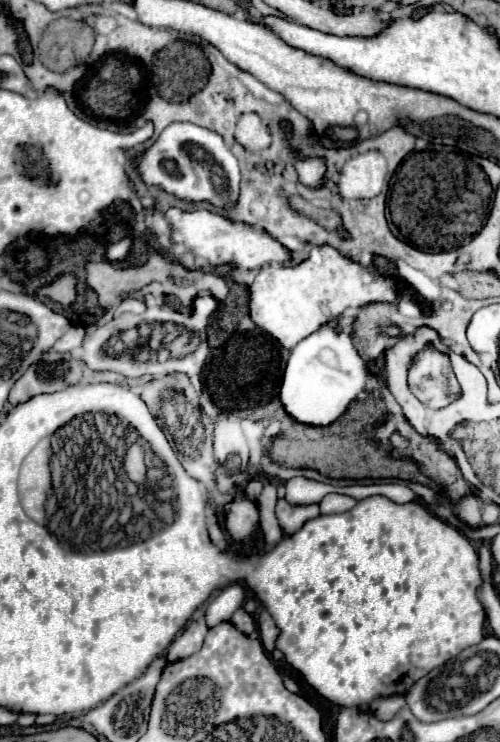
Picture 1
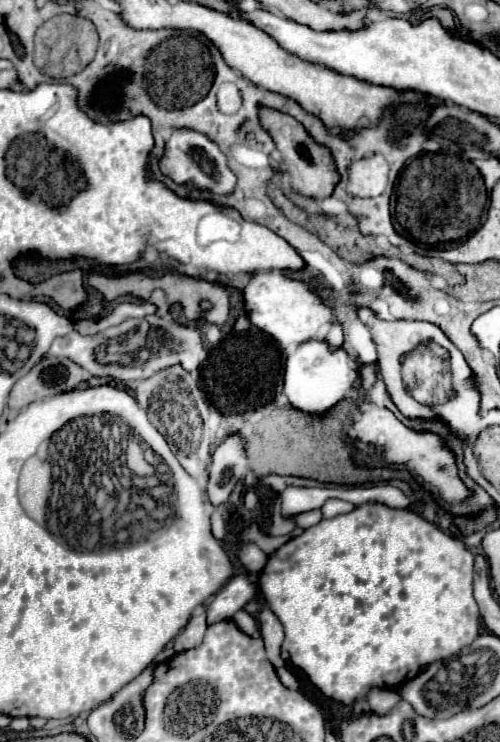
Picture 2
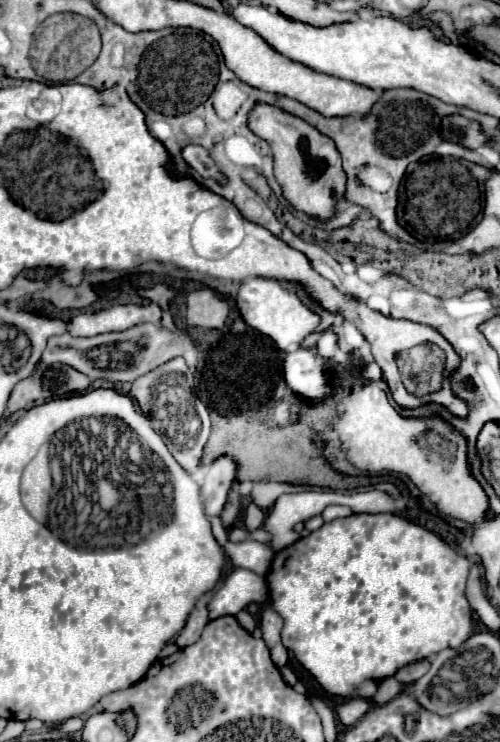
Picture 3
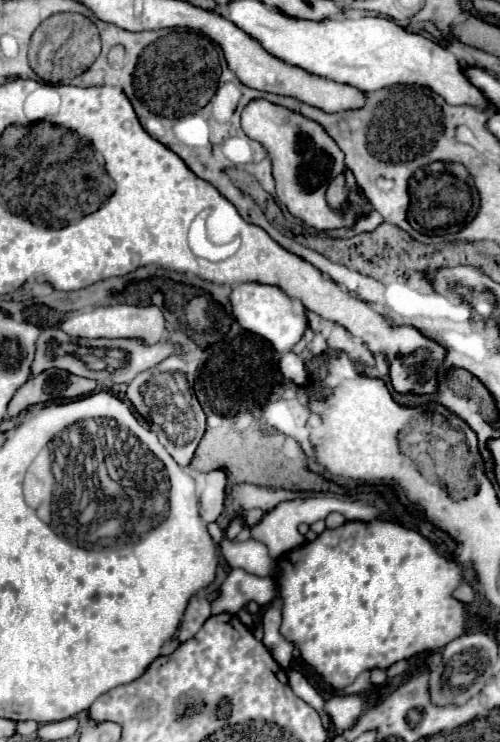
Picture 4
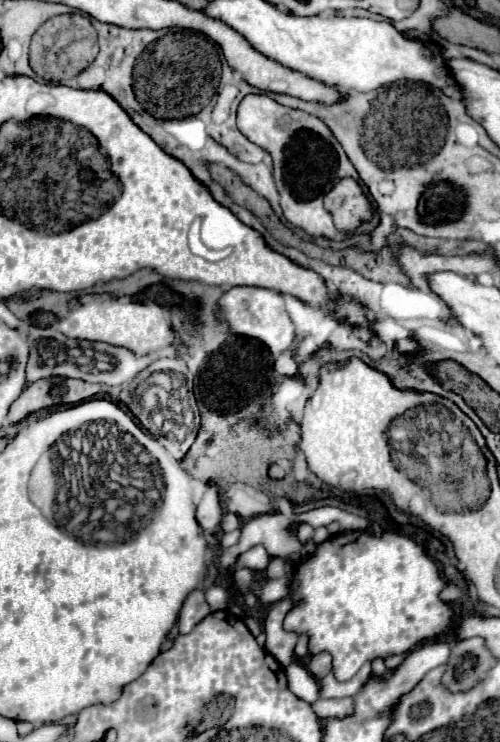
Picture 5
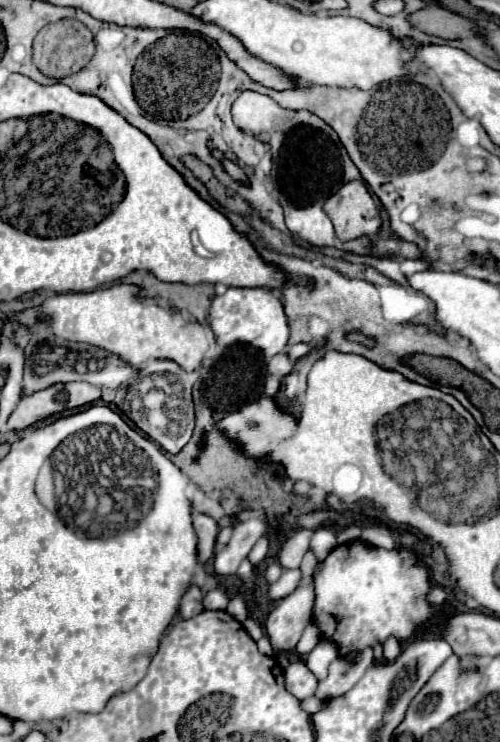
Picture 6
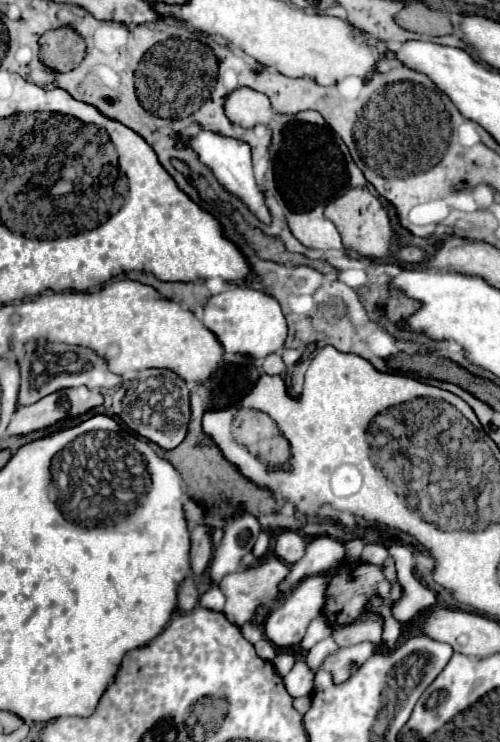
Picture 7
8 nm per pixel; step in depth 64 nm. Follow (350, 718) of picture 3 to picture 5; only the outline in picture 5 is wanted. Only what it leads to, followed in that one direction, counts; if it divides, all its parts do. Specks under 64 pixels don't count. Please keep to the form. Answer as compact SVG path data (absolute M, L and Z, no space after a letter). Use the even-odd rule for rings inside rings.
M318 698L314 704L310 704L318 718L342 718L352 712L354 704L352 698L340 698L340 700L324 700Z

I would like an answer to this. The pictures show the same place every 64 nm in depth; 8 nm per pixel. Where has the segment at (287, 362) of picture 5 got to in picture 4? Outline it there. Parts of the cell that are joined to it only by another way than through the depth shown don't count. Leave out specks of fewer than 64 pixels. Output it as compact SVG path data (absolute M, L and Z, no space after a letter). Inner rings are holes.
M294 352L284 354L280 358L278 366L280 366L280 372L282 372L284 378L288 378L294 384L300 384L300 386L308 384L308 368L306 368L306 362L298 354L294 354Z

